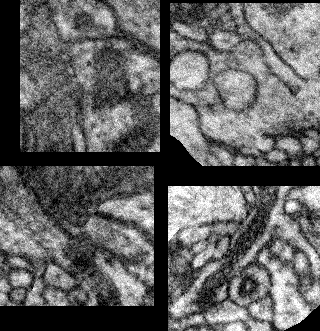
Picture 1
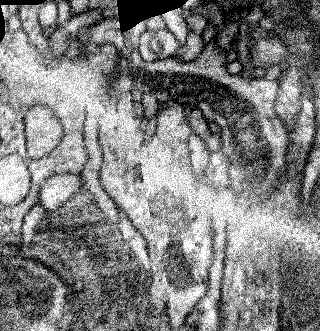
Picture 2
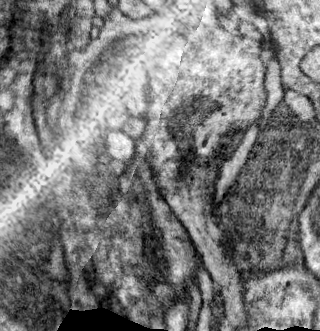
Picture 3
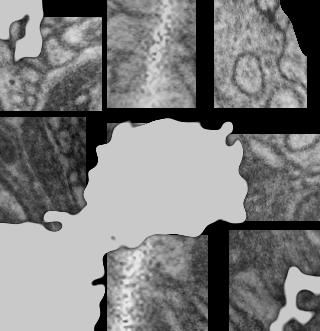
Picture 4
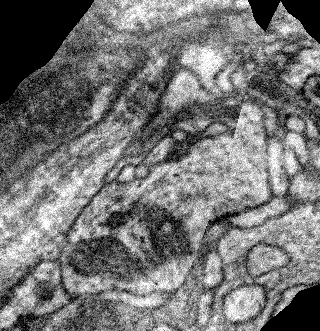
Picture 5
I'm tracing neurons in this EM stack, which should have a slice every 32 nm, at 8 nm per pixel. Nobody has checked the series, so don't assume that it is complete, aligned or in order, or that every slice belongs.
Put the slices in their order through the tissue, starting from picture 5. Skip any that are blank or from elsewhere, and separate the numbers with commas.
5, 1, 2, 3, 4

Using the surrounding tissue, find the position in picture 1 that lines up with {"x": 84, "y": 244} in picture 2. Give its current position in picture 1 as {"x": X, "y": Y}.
{"x": 53, "y": 137}

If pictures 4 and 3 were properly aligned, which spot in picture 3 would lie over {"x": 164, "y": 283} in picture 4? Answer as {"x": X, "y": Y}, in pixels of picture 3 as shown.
{"x": 169, "y": 217}

